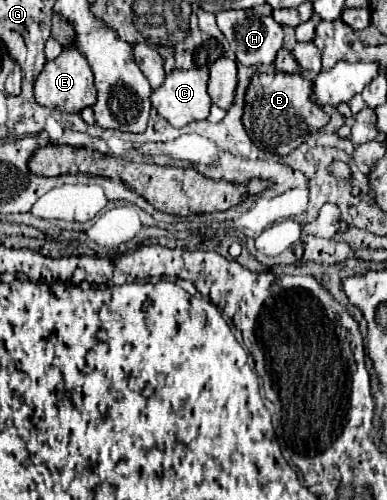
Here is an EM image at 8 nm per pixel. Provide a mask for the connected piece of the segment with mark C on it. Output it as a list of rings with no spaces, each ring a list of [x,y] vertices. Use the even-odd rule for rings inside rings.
[[[208,68],[172,70],[166,76],[164,84],[152,92],[150,96],[152,108],[156,108],[156,112],[176,128],[182,128],[194,120],[206,120],[210,112],[210,96],[206,92],[206,86],[208,86]]]

